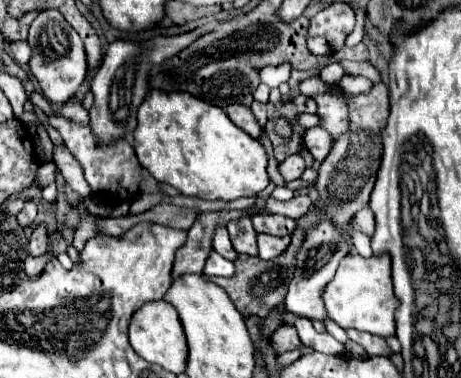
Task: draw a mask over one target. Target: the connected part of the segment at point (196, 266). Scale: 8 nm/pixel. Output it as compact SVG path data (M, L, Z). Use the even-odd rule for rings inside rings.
M217 211L217 213L199 213L195 217L195 223L187 231L187 241L181 249L175 253L173 261L173 273L171 279L175 281L177 277L183 277L187 273L203 273L205 259L209 257L213 249L213 231L221 223L225 225L231 219L243 217L243 215L253 215L249 211Z

